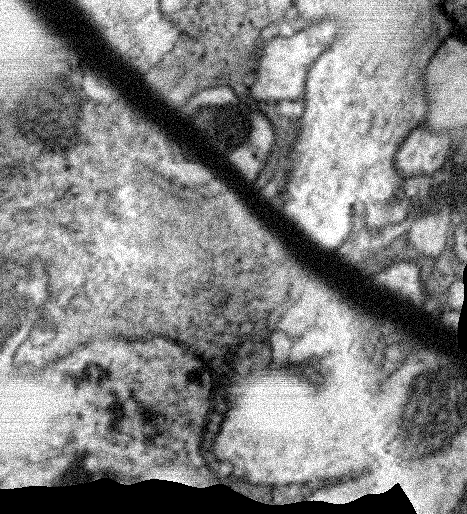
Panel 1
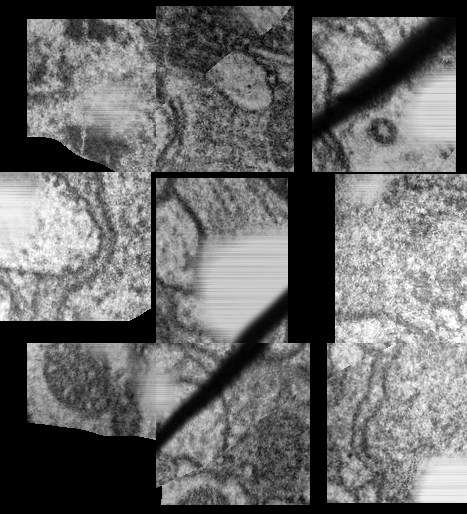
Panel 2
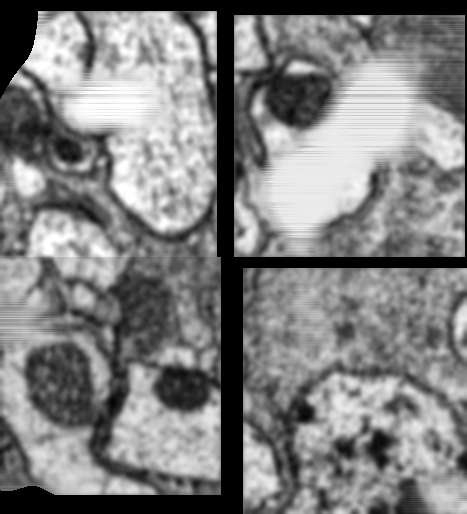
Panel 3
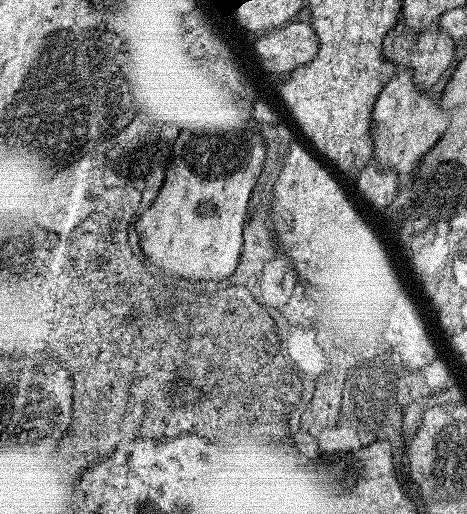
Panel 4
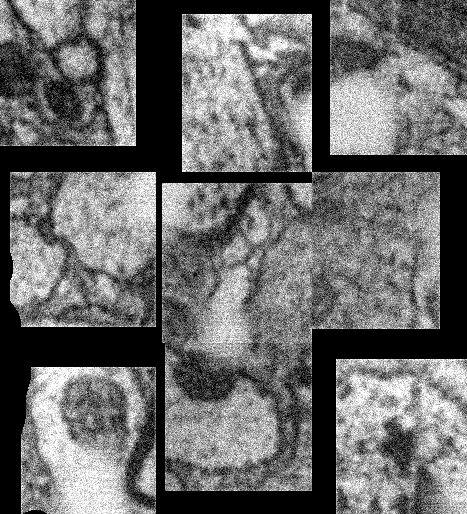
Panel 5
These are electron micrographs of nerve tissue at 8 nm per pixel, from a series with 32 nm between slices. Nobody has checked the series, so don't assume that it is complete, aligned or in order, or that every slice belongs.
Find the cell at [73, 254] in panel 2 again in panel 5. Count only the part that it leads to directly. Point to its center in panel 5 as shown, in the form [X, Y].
[196, 410]

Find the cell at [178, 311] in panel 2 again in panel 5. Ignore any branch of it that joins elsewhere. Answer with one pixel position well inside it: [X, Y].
[77, 59]

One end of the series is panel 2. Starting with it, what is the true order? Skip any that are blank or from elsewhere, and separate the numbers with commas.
2, 1, 3, 4, 5

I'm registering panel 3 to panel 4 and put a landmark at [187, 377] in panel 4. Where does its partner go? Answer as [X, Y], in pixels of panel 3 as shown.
[342, 314]

